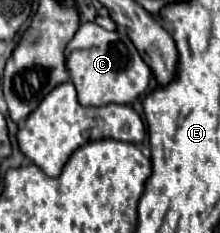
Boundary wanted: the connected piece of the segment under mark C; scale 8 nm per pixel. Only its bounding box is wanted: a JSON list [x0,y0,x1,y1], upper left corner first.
[66,23,152,107]

